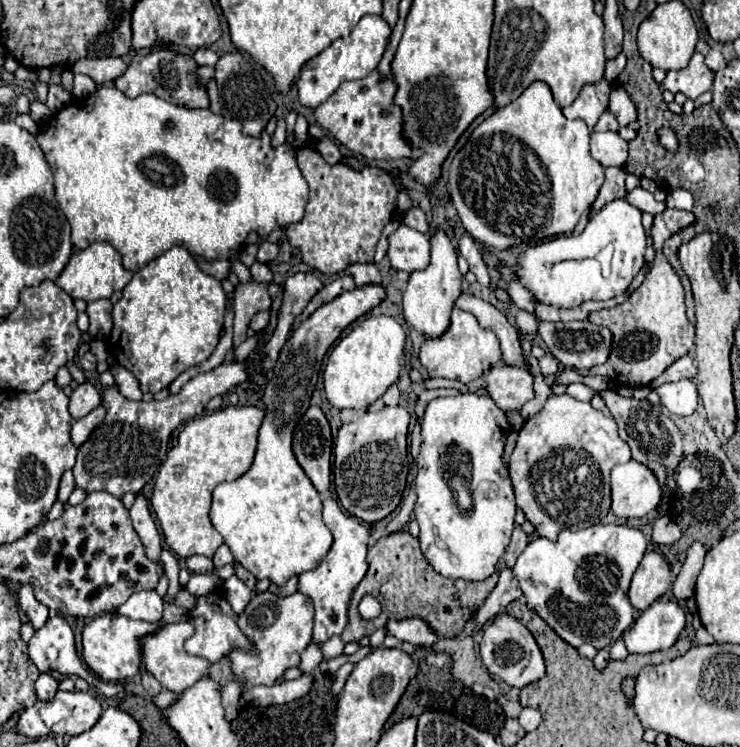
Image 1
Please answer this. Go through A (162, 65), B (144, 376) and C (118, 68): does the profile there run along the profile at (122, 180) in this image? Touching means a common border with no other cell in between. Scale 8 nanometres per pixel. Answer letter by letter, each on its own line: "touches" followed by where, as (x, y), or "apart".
A: touches (157, 96)
B: touches (164, 252)
C: touches (104, 83)

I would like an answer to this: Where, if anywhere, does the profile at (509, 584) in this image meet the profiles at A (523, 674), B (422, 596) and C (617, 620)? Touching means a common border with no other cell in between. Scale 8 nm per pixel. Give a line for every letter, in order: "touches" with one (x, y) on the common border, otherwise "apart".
A: touches (496, 616)
B: touches (490, 592)
C: touches (517, 581)

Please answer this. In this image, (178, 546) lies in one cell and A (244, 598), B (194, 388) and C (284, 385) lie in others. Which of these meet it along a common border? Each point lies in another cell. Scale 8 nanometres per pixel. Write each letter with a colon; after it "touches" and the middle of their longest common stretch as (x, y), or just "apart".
A: apart
B: touches (161, 463)
C: touches (233, 480)

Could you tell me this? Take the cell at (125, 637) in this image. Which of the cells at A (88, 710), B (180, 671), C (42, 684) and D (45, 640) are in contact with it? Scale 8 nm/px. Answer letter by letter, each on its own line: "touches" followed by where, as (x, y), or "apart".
A: apart
B: touches (143, 638)
C: apart
D: touches (94, 674)

